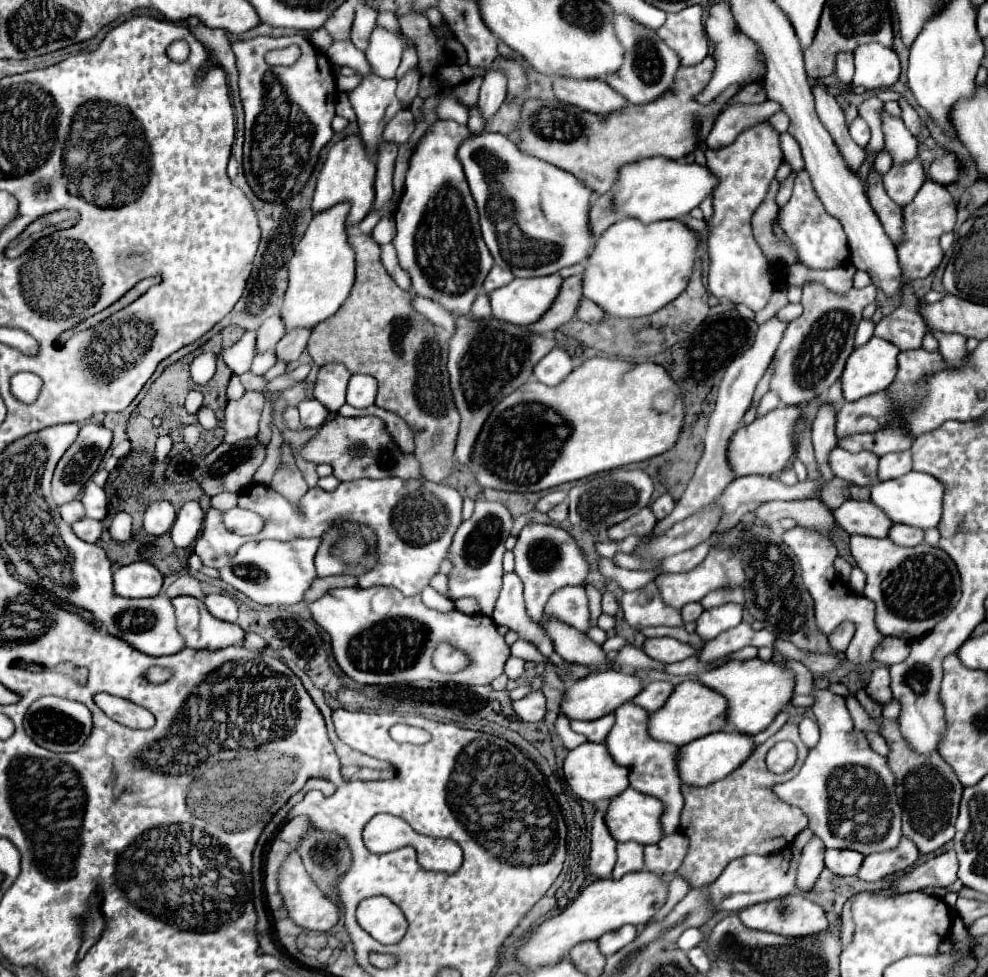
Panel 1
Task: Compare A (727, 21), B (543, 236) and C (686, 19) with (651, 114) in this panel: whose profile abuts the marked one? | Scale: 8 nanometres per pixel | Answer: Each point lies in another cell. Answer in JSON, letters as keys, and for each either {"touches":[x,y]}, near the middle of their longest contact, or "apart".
{"A":{"touches":[710,80]},"B":{"touches":[557,166]},"C":{"touches":[697,63]}}

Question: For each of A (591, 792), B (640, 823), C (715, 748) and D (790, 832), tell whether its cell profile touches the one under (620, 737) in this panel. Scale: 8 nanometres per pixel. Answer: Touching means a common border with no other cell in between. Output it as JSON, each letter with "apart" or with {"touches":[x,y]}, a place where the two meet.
{"A":{"touches":[617,763]},"B":{"touches":[652,797]},"C":{"touches":[676,767]},"D":{"touches":[682,808]}}

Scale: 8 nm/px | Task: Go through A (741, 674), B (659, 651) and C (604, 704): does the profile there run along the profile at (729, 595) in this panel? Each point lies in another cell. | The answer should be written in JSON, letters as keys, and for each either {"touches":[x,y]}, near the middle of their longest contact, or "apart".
{"A":"apart","B":"apart","C":"apart"}

